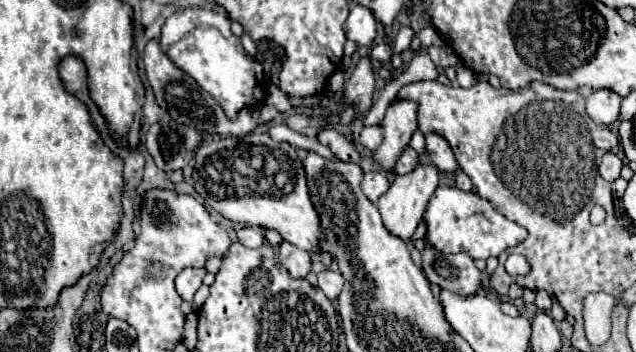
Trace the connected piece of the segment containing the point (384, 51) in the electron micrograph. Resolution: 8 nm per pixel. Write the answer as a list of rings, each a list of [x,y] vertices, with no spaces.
[[[379,43],[379,45],[375,45],[373,49],[371,49],[371,53],[369,53],[369,57],[372,60],[389,62],[391,60],[391,47],[387,45],[387,43]]]

